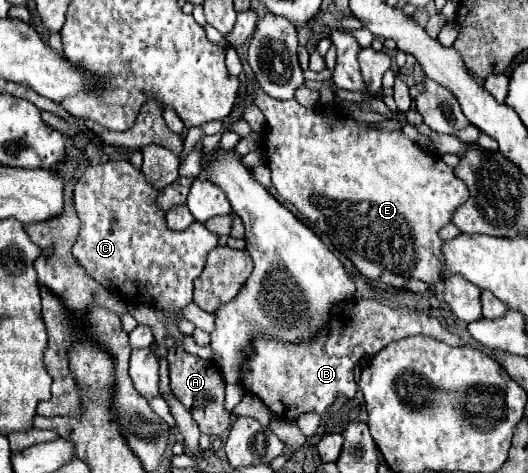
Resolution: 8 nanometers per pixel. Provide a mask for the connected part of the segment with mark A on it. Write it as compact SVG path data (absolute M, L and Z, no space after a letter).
M182 346L168 348L166 358L170 364L170 388L174 396L190 410L202 434L222 436L230 426L230 414L224 410L224 386L226 384L220 374L220 368L212 360L202 360L194 354L188 354Z

